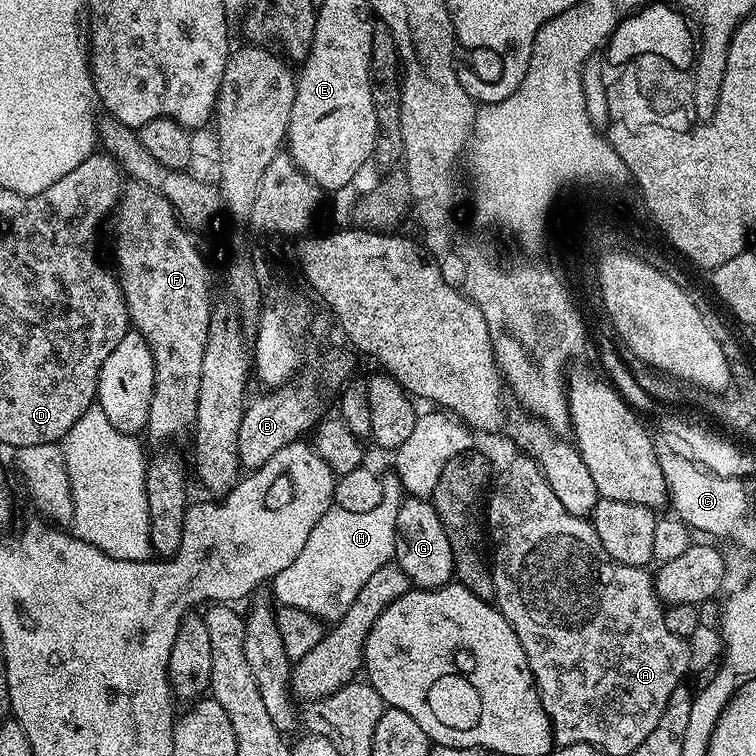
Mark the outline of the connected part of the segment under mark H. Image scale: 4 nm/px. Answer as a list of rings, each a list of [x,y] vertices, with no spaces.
[[[395,474],[383,477],[384,493],[382,502],[374,506],[374,510],[366,510],[366,514],[354,514],[350,510],[342,510],[338,507],[329,508],[326,514],[310,530],[310,538],[306,538],[306,546],[302,546],[302,554],[282,570],[270,581],[270,589],[276,595],[276,604],[285,608],[301,608],[304,612],[309,612],[324,622],[335,622],[341,620],[350,610],[350,602],[358,598],[358,590],[366,586],[366,581],[370,579],[370,574],[378,571],[378,566],[389,563],[396,554],[396,519],[402,499],[402,489],[400,478]]]

